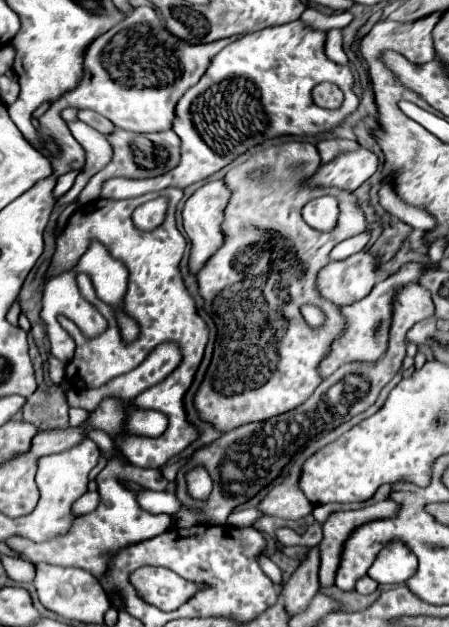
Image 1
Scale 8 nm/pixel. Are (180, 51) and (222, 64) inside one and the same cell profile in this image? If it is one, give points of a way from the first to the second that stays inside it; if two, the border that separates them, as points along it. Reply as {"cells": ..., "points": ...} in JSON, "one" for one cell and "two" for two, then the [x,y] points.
{"cells":"two","points":[[172,129],[175,109],[180,98],[192,86],[195,86],[195,83],[200,81],[214,56],[219,54],[226,46],[242,39],[243,35]]}

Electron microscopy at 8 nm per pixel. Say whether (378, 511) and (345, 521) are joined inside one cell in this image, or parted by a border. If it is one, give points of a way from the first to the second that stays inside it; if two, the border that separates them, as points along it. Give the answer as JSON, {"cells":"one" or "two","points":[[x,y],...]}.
{"cells":"one","points":[[362,514]]}

